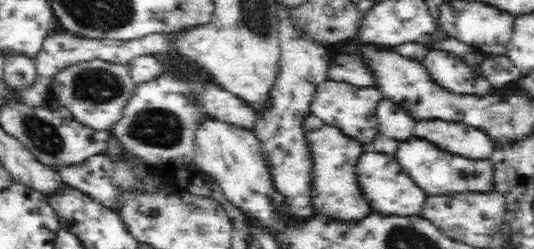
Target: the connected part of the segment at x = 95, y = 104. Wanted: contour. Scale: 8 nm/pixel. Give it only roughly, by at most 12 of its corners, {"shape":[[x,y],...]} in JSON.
{"shape":[[128,64],[64,67],[52,93],[81,123],[111,131],[137,85]]}

